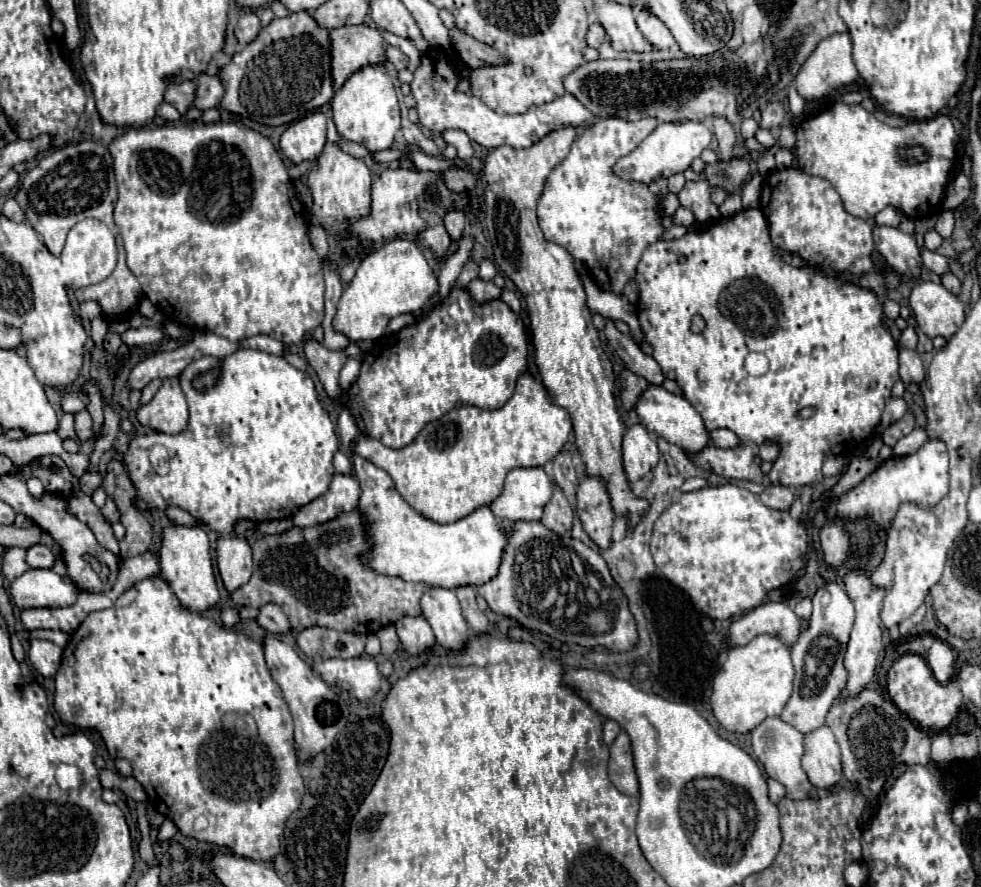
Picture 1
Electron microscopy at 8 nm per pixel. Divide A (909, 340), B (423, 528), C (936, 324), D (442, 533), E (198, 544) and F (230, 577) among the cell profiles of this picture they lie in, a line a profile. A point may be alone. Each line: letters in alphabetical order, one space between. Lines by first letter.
A
B D
C
E
F

